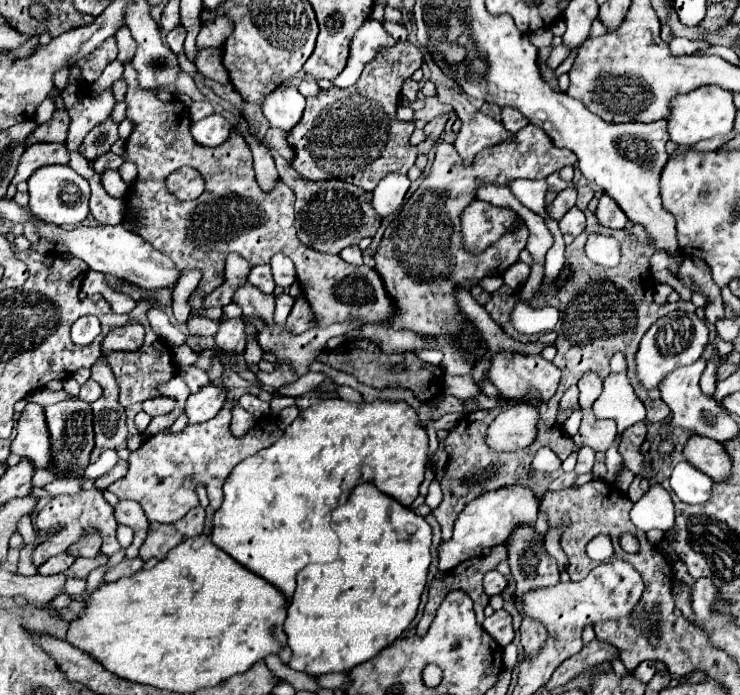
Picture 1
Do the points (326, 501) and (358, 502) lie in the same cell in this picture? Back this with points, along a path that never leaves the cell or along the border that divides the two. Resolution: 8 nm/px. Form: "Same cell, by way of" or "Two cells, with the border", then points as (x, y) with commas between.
Two cells, with the border (332, 529), (330, 524), (331, 513), (348, 501), (349, 495), (358, 484), (369, 481), (373, 482), (376, 488), (380, 492), (384, 492), (385, 495)

